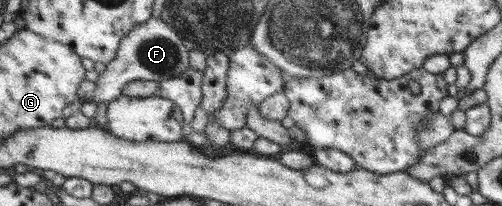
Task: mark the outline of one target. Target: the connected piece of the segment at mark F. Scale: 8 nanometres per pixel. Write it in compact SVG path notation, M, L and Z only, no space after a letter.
M152 18L139 25L122 41L118 58L107 64L105 73L100 75L91 102L108 104L124 95L124 88L135 80L154 80L164 82L184 74L190 68L190 50L200 47L190 40L183 39L164 18Z

